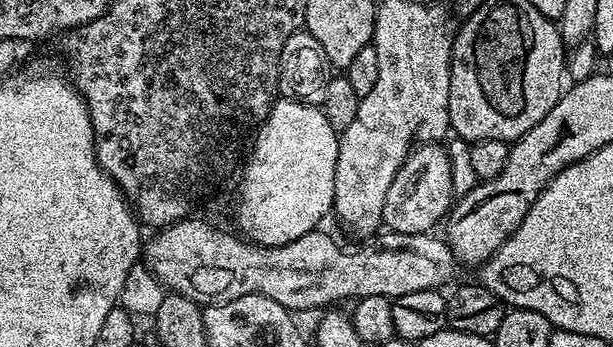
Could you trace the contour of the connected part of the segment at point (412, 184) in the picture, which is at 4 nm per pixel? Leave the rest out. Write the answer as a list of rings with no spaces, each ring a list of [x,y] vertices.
[[[436,142],[421,143],[408,153],[408,159],[398,170],[386,194],[383,227],[389,232],[402,234],[431,233],[435,229],[432,227],[447,217],[453,203],[452,167],[447,151]]]

